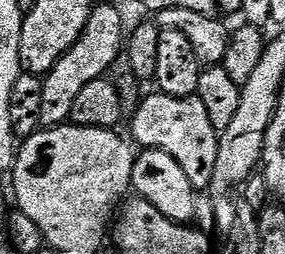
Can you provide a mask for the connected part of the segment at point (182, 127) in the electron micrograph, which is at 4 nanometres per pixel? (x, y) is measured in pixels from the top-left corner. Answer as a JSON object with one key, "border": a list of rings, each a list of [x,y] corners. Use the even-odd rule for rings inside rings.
{"border":[[[160,91],[154,95],[140,102],[131,120],[130,139],[136,145],[139,143],[140,149],[152,148],[173,154],[173,159],[181,165],[181,170],[185,170],[189,182],[193,182],[196,190],[210,189],[213,170],[217,170],[220,133],[213,130],[213,122],[209,122],[209,113],[204,104],[199,101],[198,95],[166,96]]]}

